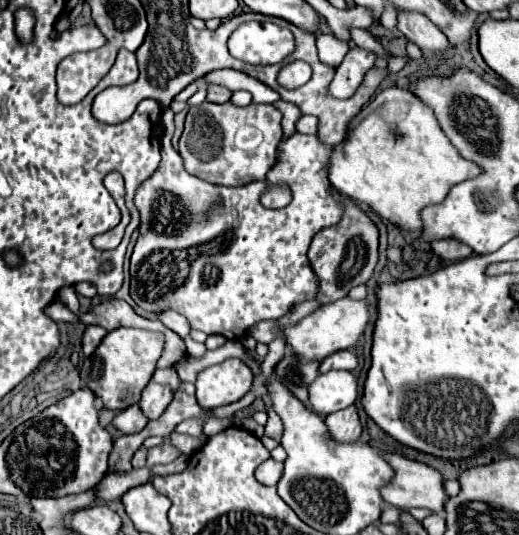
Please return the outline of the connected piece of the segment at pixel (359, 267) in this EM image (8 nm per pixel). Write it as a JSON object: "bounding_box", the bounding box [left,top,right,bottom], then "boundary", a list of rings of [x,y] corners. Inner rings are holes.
{"bounding_box":[308,193,378,303],"boundary":[[[336,193],[336,197],[346,201],[344,219],[338,225],[316,233],[316,237],[312,239],[310,251],[308,251],[310,265],[320,283],[318,295],[316,295],[318,303],[330,303],[330,301],[336,301],[338,297],[346,297],[352,287],[366,283],[372,277],[374,267],[378,265],[378,229],[376,229],[376,225],[350,199],[346,199],[338,193]]]}

